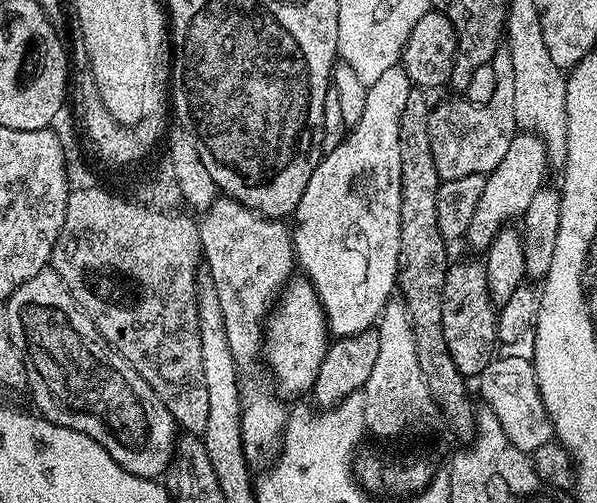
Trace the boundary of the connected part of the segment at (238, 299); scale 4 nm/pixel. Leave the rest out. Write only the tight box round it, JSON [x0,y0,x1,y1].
[199,198,295,466]

